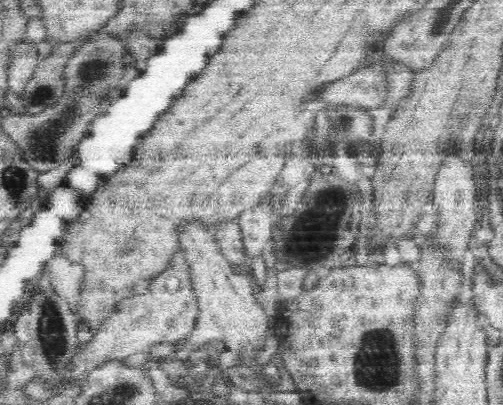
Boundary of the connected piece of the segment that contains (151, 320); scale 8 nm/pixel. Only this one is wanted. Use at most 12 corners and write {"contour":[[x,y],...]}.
{"contour":[[184,256],[128,298],[72,362],[108,359],[186,339],[198,316]]}

